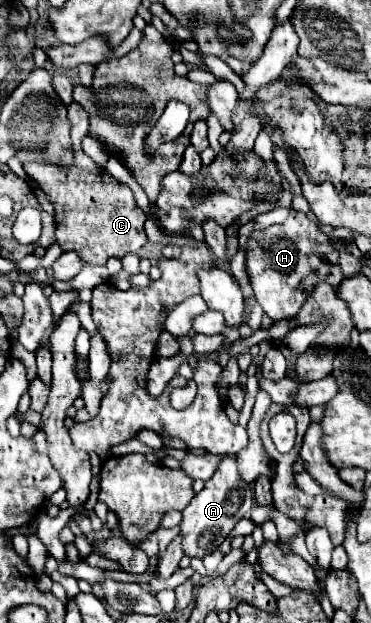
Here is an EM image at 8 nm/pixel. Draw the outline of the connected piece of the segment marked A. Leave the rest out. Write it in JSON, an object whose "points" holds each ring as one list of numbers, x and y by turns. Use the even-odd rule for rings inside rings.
{"points":[[225,456,219,464,215,476,205,482,205,488,189,502,189,506,183,510,181,520,181,548,185,556,189,558,203,558,217,550,217,546,229,536,229,532,235,528,235,524,253,508,253,486,245,480,241,480,237,472,237,460,233,456]]}

